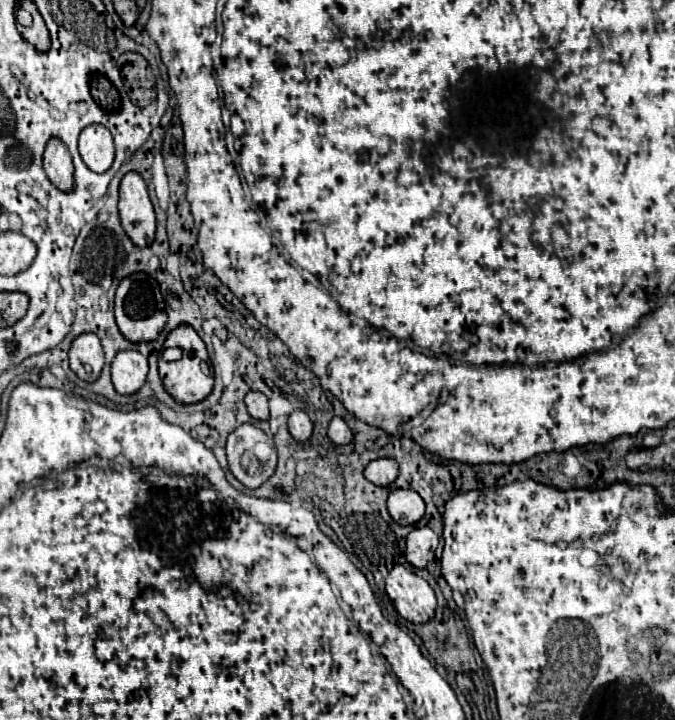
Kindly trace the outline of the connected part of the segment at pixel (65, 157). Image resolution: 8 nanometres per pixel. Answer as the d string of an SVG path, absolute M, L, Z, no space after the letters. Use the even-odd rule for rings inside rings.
M51 137L47 141L45 155L43 155L43 167L55 187L65 189L65 191L73 189L73 163L69 157L67 145L61 139Z

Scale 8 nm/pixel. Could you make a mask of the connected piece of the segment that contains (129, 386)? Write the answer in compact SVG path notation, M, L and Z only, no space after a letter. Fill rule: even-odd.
M119 351L111 363L111 377L117 393L137 393L147 377L147 357L139 351Z

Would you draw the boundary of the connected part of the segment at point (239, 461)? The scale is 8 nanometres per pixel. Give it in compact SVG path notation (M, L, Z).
M239 425L227 437L227 459L231 473L247 487L257 489L265 483L277 465L273 439L257 425Z

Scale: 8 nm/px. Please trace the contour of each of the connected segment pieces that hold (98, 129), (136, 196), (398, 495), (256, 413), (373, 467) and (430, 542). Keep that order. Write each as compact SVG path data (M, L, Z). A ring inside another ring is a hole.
M87 125L79 135L79 153L91 171L105 173L115 157L109 129L105 129L105 125Z
M129 171L119 185L119 217L125 233L139 247L147 247L155 239L155 213L147 193L147 185L137 171Z
M395 489L389 493L387 509L399 525L415 525L425 515L425 503L417 491Z
M249 391L245 395L245 405L249 409L249 415L253 419L259 419L259 421L265 421L269 419L269 409L267 409L267 397L259 391Z
M375 459L365 467L365 477L379 487L387 487L397 479L397 471L399 465L395 459Z
M417 527L407 535L405 557L413 567L417 569L427 567L427 563L435 559L435 549L437 549L437 535L429 527Z

